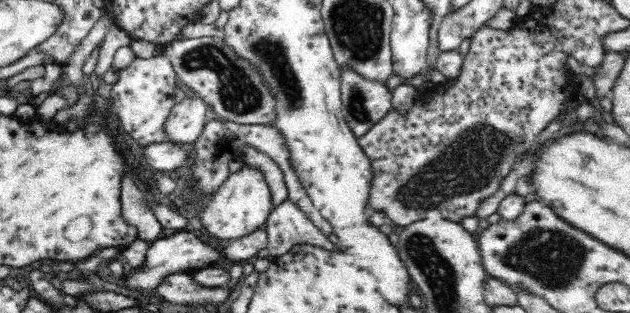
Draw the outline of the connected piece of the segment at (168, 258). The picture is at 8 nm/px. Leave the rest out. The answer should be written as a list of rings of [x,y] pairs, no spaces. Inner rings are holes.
[[[176,231],[175,234],[167,238],[158,238],[149,244],[144,263],[140,267],[126,271],[122,277],[124,287],[128,289],[138,289],[144,292],[156,289],[162,280],[168,275],[178,272],[192,272],[195,269],[218,266],[221,262],[221,252],[212,247],[210,243],[196,237],[192,232]]]

